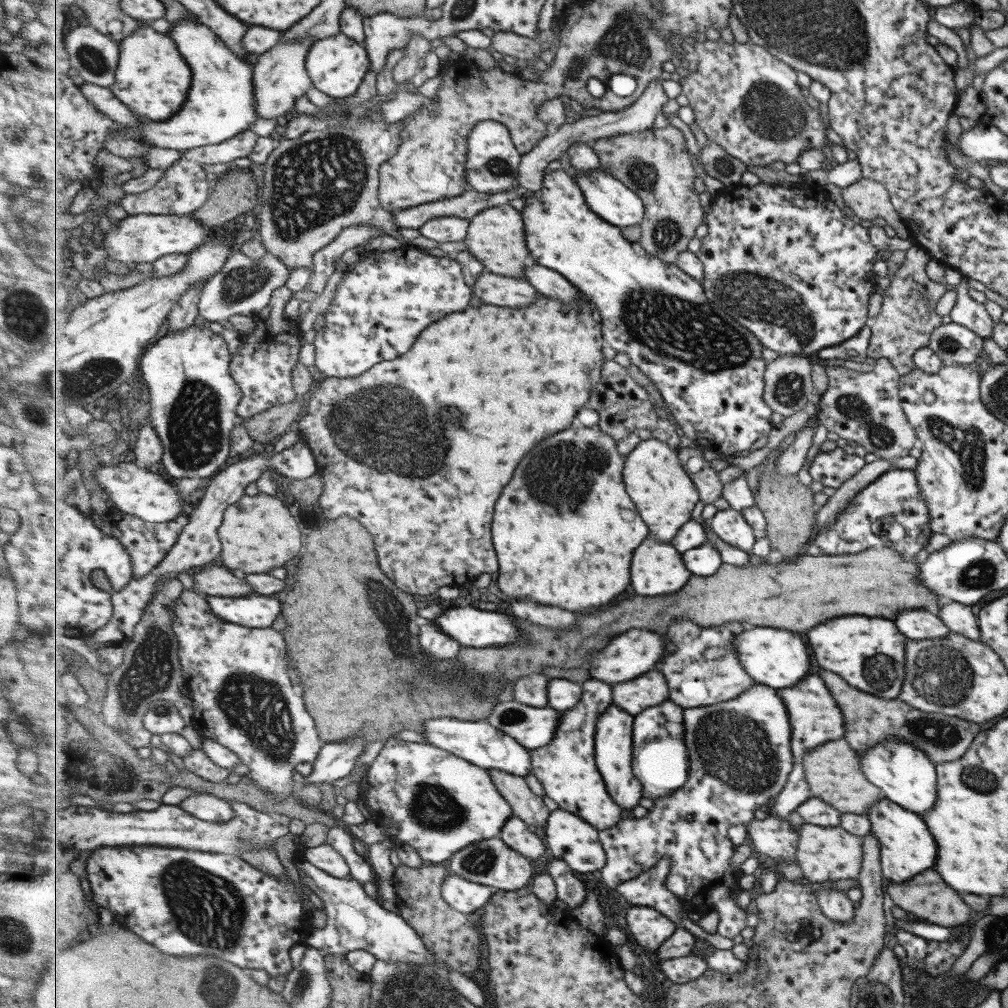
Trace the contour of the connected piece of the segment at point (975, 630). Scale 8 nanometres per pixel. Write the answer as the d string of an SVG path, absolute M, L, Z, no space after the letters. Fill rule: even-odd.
M945 601L939 607L936 616L951 633L965 636L969 640L980 640L979 628L976 617L971 612L971 607L952 601Z

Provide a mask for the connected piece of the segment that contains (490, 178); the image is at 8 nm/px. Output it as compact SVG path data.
M495 120L483 121L475 126L469 136L467 178L469 186L482 193L500 193L510 191L519 185L520 164L523 155L512 140L507 126Z

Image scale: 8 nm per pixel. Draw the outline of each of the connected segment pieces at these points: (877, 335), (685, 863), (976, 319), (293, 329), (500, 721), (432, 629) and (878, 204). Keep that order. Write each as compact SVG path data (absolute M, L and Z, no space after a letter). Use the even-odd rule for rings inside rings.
M914 242L905 251L905 261L894 272L889 286L881 291L882 305L879 313L869 319L870 339L866 348L867 360L853 361L844 359L845 369L858 373L873 369L873 360L879 357L887 359L899 375L909 374L914 369L913 353L928 344L931 331L941 324L936 313L936 304L941 295L949 289L946 284L936 283L927 278L925 265L931 257Z
M761 683L757 684L757 686L751 686L751 688L741 693L736 699L704 707L688 708L684 710L684 715L685 730L687 730L684 737L691 757L688 781L683 785L683 788L667 796L657 798L653 808L650 809L644 817L640 819L624 819L619 824L600 831L600 839L608 855L608 863L600 871L600 875L602 880L605 880L604 883L607 886L616 889L626 880L631 880L639 876L642 872L651 870L651 868L657 865L664 856L668 856L668 858L671 859L671 863L673 863L673 868L671 868L670 875L667 877L666 885L682 900L687 910L701 912L702 914L711 910L718 910L721 916L718 934L732 939L735 938L735 936L739 936L739 934L747 928L747 912L745 912L745 909L741 909L737 905L737 900L735 900L737 894L744 890L743 888L739 888L739 876L743 874L740 872L739 867L738 869L731 867L731 858L733 858L733 854L735 854L736 844L733 844L733 841L729 838L728 832L734 824L748 825L753 820L753 816L755 816L757 810L768 809L773 803L773 800L783 792L792 774L795 763L795 756L792 749L793 725L791 725L791 717L789 717L788 708L783 704L778 689L765 686L765 684ZM687 816L692 816L691 822L687 820Z
M962 276L958 285L952 288L957 295L955 304L948 315L951 322L968 328L984 340L989 338L994 322L985 312L983 304L973 301L967 295L968 287L966 285L967 279Z
M286 287L278 288L273 293L272 302L253 316L256 323L253 332L241 337L240 348L232 356L230 371L244 392L238 407L238 416L242 422L270 408L298 400L293 371L300 362L300 350L304 342L299 327L285 317L285 306L293 298L293 293Z
M511 699L497 703L487 722L532 751L553 740L554 734L559 732L560 714L551 706L537 708Z
M422 621L421 623L421 648L423 652L427 652L431 658L437 660L447 660L447 658L455 658L459 652L459 641L445 634L439 625L432 621Z
M860 178L854 184L841 188L841 196L860 222L884 218L886 224L896 232L897 238L912 240L905 221L893 210L887 190L879 182Z

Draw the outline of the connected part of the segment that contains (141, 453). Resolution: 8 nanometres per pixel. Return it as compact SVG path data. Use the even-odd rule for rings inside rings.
M151 421L142 424L139 427L138 438L132 451L132 461L149 469L152 464L161 464L163 457L164 444L159 438L155 425Z

